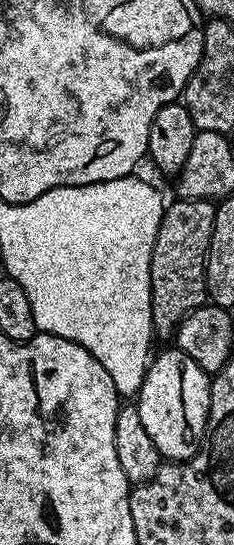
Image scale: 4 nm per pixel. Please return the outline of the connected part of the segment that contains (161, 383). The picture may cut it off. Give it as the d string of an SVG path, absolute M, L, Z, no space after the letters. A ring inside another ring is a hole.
M170 347L165 349L161 354L154 356L149 362L149 371L145 375L145 382L141 385L141 391L136 398L135 404L139 411L139 419L143 419L143 427L147 427L147 435L151 435L151 443L155 443L155 447L161 452L162 458L169 461L184 461L187 462L195 456L203 447L203 442L207 436L209 428L209 382L211 380L210 374L203 371L203 367L199 367L199 363L195 363L195 359L191 359L191 355L187 355L181 349Z

